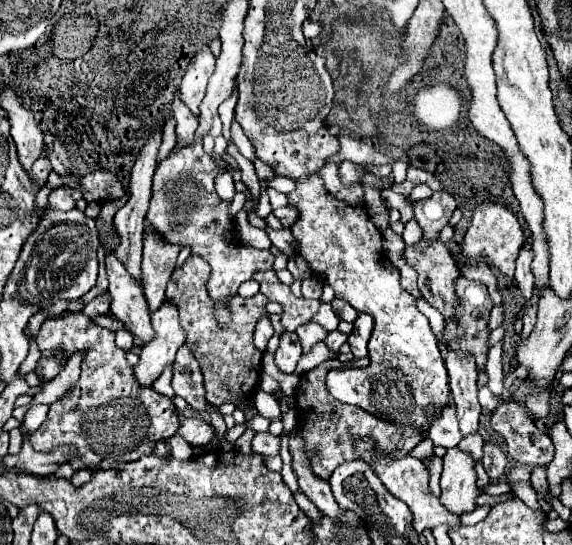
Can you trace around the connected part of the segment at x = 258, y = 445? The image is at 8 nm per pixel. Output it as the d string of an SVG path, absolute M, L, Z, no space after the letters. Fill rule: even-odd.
M270 432L256 434L252 440L252 450L264 456L278 456L280 454L280 438L272 436Z

